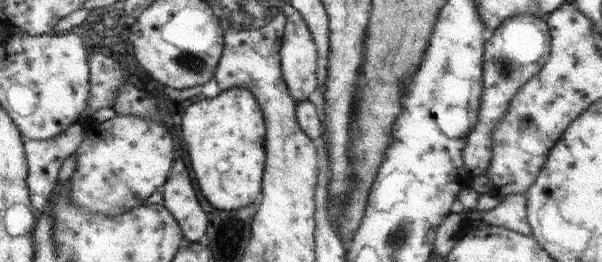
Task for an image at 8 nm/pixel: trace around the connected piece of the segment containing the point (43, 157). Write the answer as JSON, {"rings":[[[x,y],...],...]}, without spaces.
{"rings":[[[77,121],[72,124],[65,134],[59,135],[57,138],[49,139],[48,141],[37,142],[25,138],[24,153],[26,156],[26,165],[28,168],[28,177],[26,180],[28,191],[30,194],[30,203],[32,206],[35,221],[39,214],[43,214],[48,207],[49,195],[54,189],[58,177],[59,170],[66,157],[74,154],[85,140],[84,122]]]}

